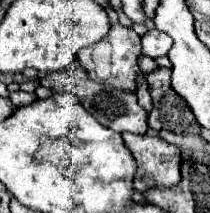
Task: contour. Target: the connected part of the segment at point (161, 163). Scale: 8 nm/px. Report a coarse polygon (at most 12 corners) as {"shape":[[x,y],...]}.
{"shape":[[122,134],[138,164],[134,190],[172,188],[182,156],[148,134]]}

